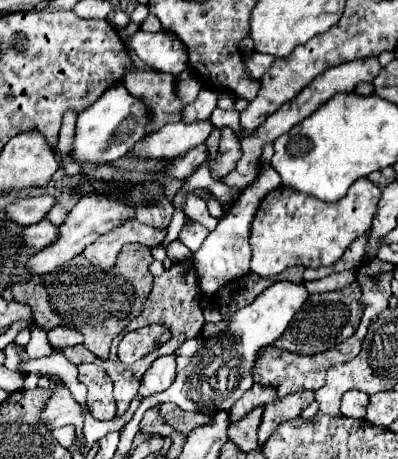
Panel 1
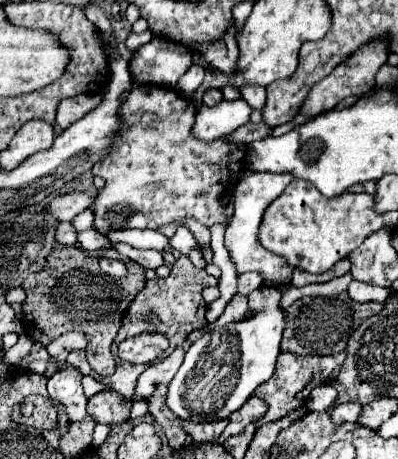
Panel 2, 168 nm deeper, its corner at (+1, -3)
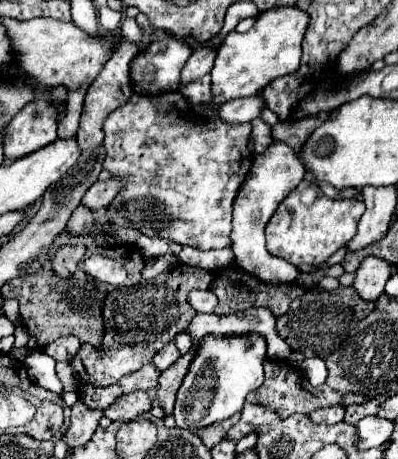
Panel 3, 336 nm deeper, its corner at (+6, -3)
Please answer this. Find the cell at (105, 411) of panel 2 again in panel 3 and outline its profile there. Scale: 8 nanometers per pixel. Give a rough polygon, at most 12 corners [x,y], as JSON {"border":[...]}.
{"border":[[148,393],[118,397],[104,411],[112,421],[130,421],[148,413]]}

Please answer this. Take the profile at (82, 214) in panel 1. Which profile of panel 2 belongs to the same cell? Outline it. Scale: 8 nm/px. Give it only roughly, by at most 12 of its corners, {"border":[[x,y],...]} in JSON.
{"border":[[133,85],[95,229],[225,221],[247,145],[193,137],[189,99]]}

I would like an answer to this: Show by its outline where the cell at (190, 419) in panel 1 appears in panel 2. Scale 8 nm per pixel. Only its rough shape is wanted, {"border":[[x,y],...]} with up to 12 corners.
{"border":[[227,419],[211,423],[185,423],[183,429],[195,443],[215,441]]}

